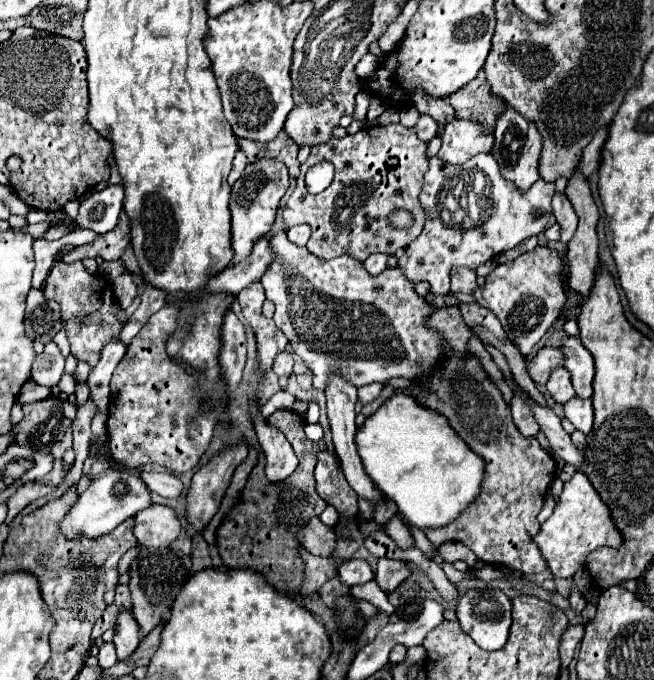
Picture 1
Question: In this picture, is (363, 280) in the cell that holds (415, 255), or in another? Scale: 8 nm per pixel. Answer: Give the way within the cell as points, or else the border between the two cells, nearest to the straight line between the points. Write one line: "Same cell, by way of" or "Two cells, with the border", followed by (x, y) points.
Two cells, with the border (395, 263), (402, 269), (402, 272), (406, 275), (406, 278), (409, 278), (410, 280), (413, 280), (416, 283)

